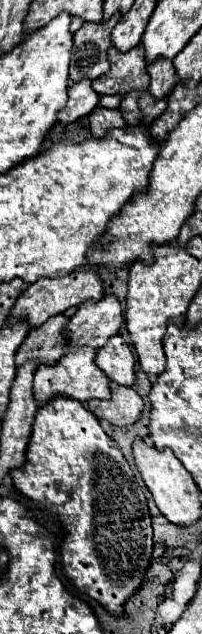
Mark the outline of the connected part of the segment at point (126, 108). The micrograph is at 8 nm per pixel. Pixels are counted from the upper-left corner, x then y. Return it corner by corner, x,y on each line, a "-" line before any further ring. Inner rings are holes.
133,90
125,94
119,110
127,124
135,124
141,120
149,124
153,118
157,118
157,114
165,112
165,106
167,106
167,96
155,98
149,90
143,90
143,92

